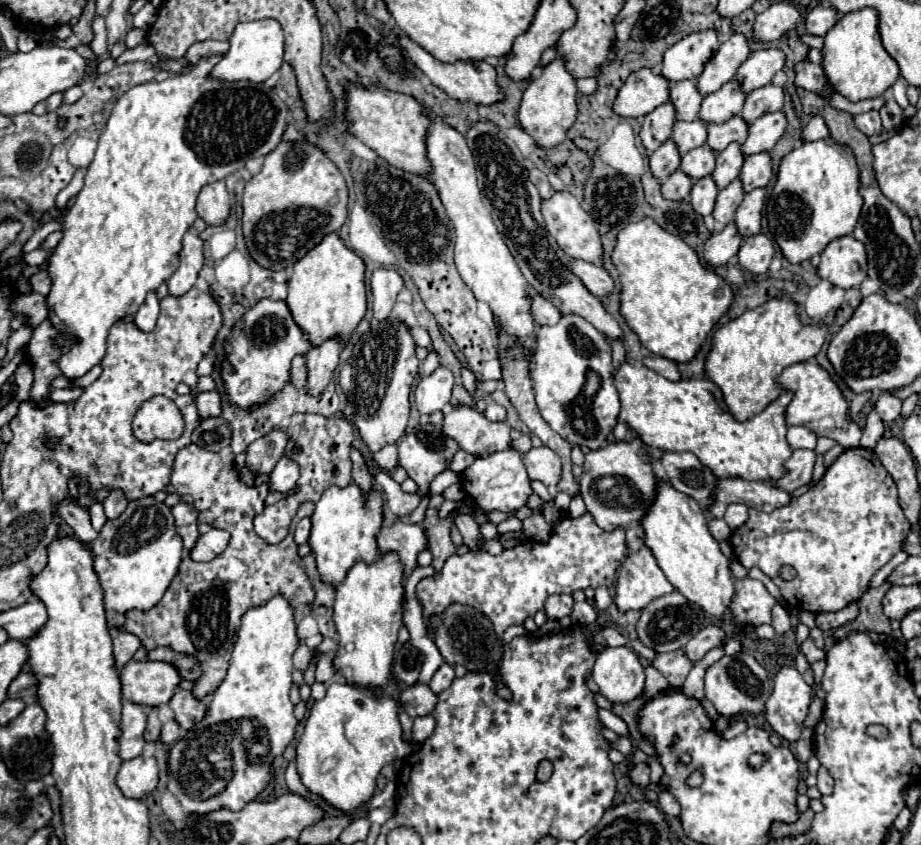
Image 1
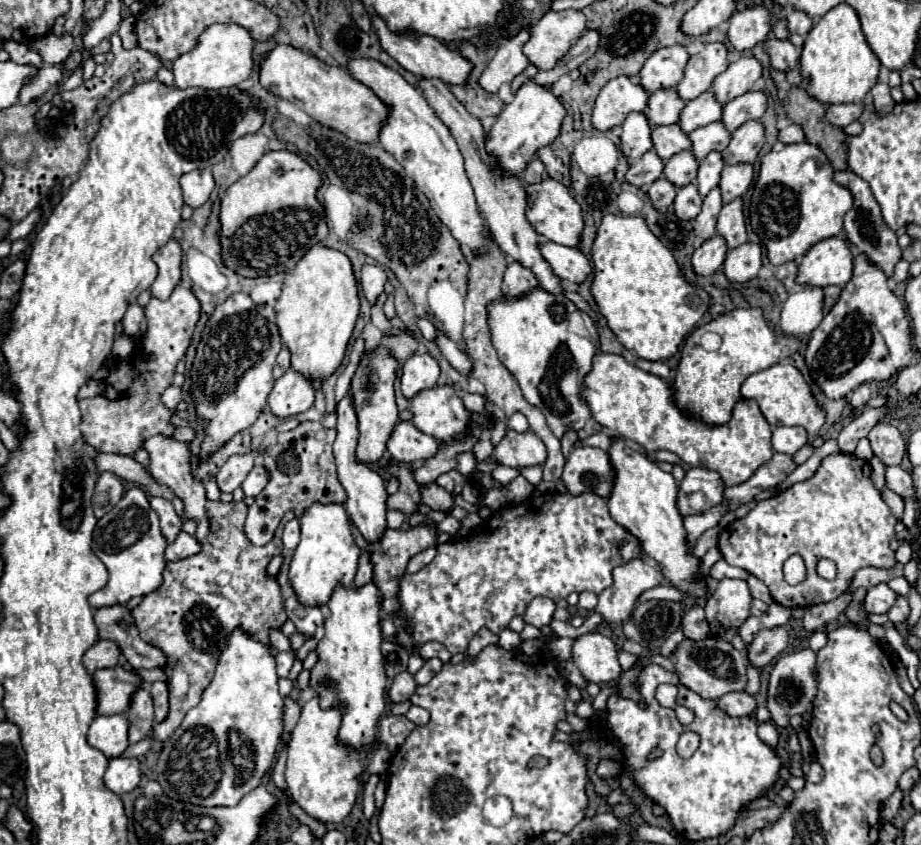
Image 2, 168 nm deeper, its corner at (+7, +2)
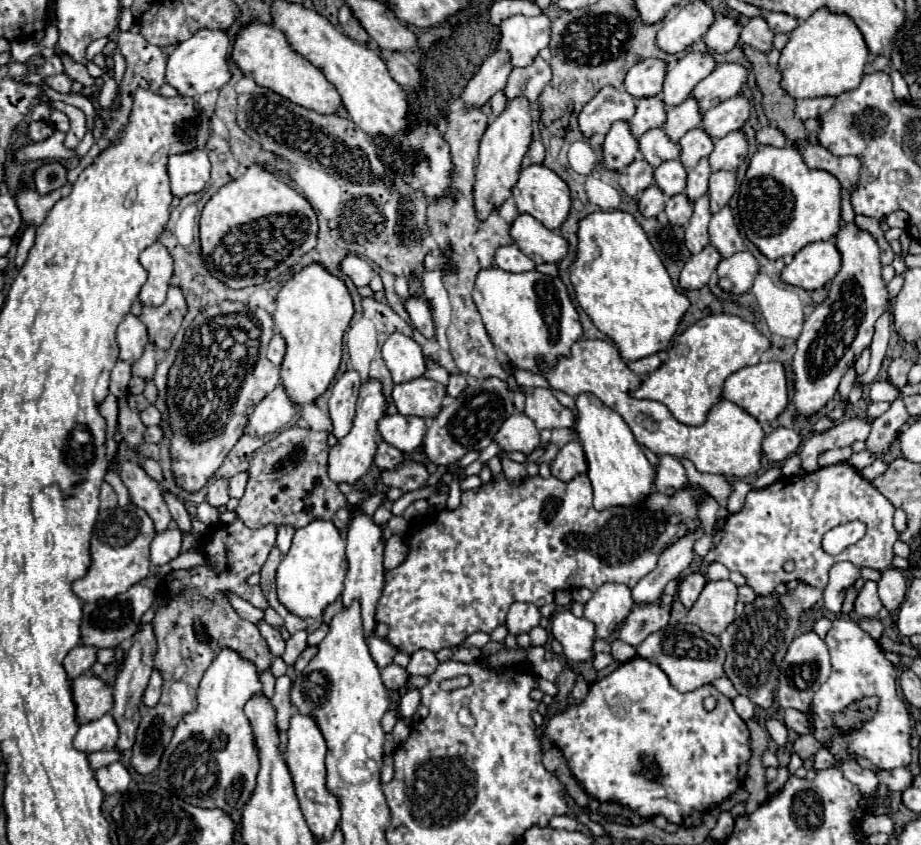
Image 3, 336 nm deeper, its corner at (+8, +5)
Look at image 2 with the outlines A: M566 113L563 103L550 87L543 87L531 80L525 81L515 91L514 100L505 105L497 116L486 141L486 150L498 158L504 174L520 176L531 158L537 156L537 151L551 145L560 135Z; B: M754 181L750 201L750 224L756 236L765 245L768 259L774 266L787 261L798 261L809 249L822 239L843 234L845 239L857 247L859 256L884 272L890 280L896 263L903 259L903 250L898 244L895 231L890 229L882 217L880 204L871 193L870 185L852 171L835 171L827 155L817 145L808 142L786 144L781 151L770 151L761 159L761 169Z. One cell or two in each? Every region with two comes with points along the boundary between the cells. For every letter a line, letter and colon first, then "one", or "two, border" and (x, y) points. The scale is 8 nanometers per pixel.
A: one
B: two, border (835, 171), (833, 178), (845, 186), (852, 196), (852, 205), (843, 217), (843, 233)

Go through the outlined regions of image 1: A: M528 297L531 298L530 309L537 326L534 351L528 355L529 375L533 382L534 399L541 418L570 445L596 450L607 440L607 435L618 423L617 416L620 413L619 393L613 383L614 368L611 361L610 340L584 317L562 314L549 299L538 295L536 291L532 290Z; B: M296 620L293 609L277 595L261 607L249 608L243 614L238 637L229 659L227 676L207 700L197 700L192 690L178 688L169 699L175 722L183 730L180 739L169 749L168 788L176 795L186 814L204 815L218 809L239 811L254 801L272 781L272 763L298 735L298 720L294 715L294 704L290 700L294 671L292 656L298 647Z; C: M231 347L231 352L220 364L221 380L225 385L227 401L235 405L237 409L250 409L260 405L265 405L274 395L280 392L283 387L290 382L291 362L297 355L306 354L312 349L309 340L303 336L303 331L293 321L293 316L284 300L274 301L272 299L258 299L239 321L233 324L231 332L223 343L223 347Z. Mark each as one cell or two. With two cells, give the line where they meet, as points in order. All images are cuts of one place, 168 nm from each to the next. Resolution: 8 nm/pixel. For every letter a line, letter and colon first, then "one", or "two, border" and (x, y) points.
A: two, border (562, 314), (553, 324), (539, 325), (537, 327)
B: two, border (208, 701), (204, 715), (183, 731)
C: one

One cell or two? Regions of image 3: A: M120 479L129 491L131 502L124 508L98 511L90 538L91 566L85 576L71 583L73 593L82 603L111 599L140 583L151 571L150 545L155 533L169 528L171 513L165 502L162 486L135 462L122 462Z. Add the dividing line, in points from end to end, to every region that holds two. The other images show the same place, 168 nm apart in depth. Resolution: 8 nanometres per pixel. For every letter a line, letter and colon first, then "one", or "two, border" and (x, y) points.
A: two, border (130, 503), (140, 507), (148, 515), (155, 532)

